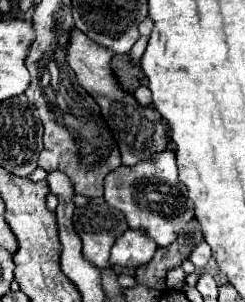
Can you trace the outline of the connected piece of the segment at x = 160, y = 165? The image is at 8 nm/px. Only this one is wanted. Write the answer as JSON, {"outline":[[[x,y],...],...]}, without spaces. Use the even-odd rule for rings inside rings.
{"outline":[[[173,149],[155,153],[153,157],[143,159],[133,167],[121,165],[117,171],[111,171],[105,177],[103,197],[109,207],[115,207],[125,215],[131,229],[143,231],[159,247],[167,247],[177,241],[183,227],[195,217],[193,201],[187,197],[187,187],[179,179],[177,153]]]}

